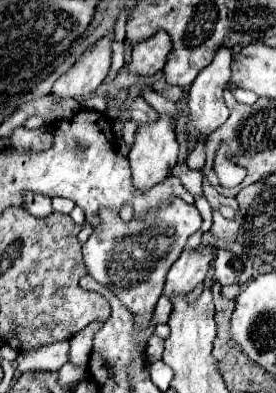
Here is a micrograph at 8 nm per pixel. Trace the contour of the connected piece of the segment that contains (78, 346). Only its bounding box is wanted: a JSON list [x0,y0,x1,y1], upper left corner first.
[70,322,102,366]

